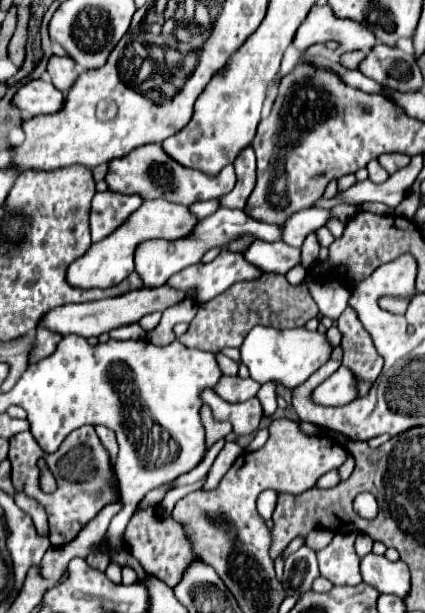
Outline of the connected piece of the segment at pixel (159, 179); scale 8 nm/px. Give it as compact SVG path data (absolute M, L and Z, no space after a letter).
M161 144L139 146L139 150L131 150L127 158L115 158L107 164L105 182L109 190L119 194L137 194L143 200L163 198L173 204L189 206L199 200L211 200L227 194L235 186L235 170L233 166L225 166L217 176L207 176L199 170L191 170L187 166L179 166L179 162L171 160Z

